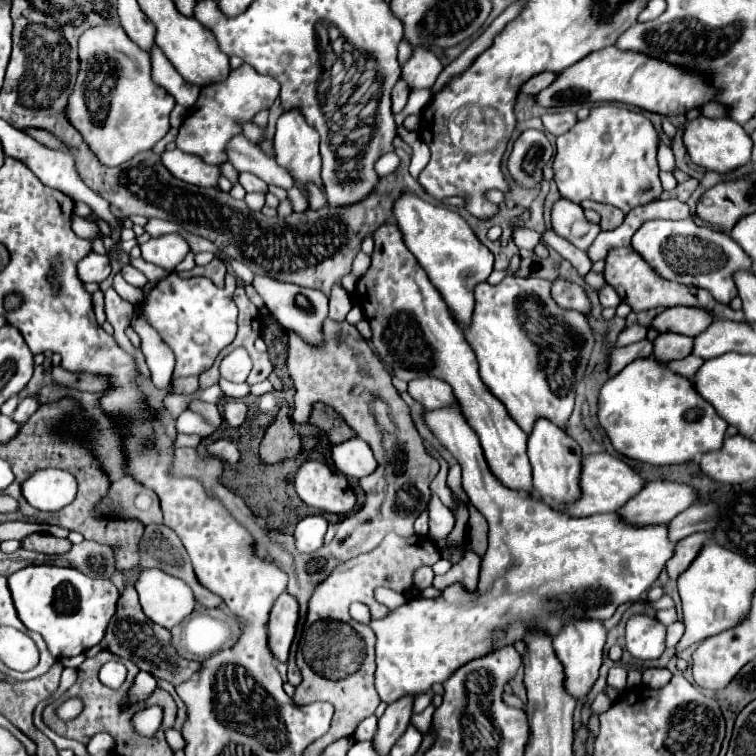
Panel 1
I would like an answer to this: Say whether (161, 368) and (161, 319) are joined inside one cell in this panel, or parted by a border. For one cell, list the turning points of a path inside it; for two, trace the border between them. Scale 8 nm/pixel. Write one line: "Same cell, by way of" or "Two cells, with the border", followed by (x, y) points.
Two cells, with the border (138, 311), (142, 313), (148, 324), (160, 335), (162, 342), (169, 346), (170, 350), (174, 353), (175, 366), (171, 381)

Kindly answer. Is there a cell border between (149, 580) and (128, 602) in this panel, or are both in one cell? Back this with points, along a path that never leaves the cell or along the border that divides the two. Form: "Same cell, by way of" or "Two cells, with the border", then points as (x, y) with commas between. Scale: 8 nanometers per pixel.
Two cells, with the border (137, 570), (135, 587), (144, 614), (152, 622), (169, 629)

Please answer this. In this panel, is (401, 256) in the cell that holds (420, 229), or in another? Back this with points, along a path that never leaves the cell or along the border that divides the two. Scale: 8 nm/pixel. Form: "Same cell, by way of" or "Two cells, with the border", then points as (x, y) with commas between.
Two cells, with the border (397, 224), (402, 231), (406, 246), (414, 254), (420, 266), (424, 268), (426, 274), (430, 277), (432, 284), (441, 294)

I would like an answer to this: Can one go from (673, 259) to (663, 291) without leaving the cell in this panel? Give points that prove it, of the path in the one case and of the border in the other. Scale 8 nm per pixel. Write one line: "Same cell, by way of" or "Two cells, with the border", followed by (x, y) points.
Two cells, with the border (631, 247), (663, 279), (683, 284), (684, 286), (693, 286), (707, 290), (716, 302), (728, 305)

